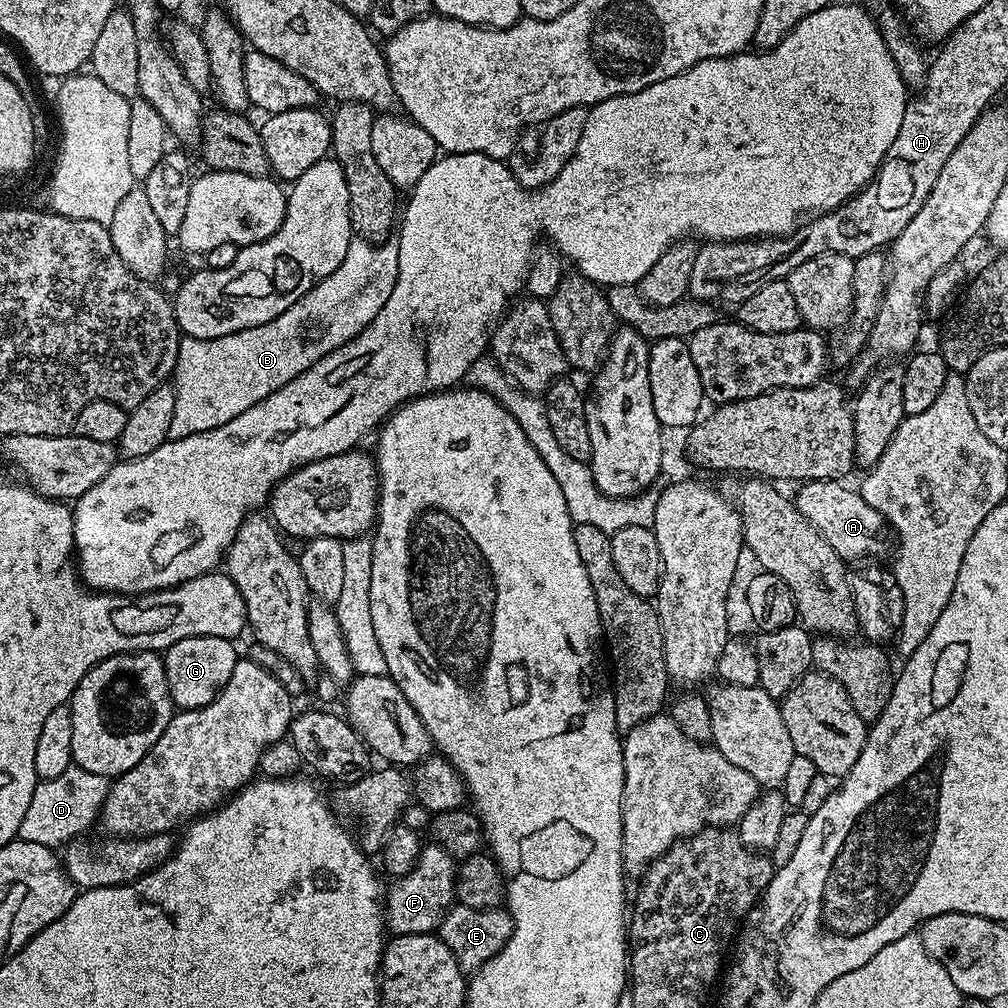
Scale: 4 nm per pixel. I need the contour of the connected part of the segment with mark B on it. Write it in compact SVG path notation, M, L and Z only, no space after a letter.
M354 238L346 250L346 258L342 258L342 266L334 270L322 282L318 282L290 310L278 314L270 322L262 326L254 326L246 330L238 330L234 334L226 334L213 340L199 340L193 336L184 336L180 341L176 369L172 371L170 383L176 391L174 402L174 418L170 421L168 439L186 438L190 434L202 434L206 430L214 430L230 418L238 418L242 410L250 410L250 406L260 404L271 392L277 392L286 382L290 382L302 370L314 366L326 354L338 352L346 342L350 342L364 328L366 318L378 314L381 304L390 298L390 290L394 290L398 278L398 246L395 242L371 244L368 240Z

